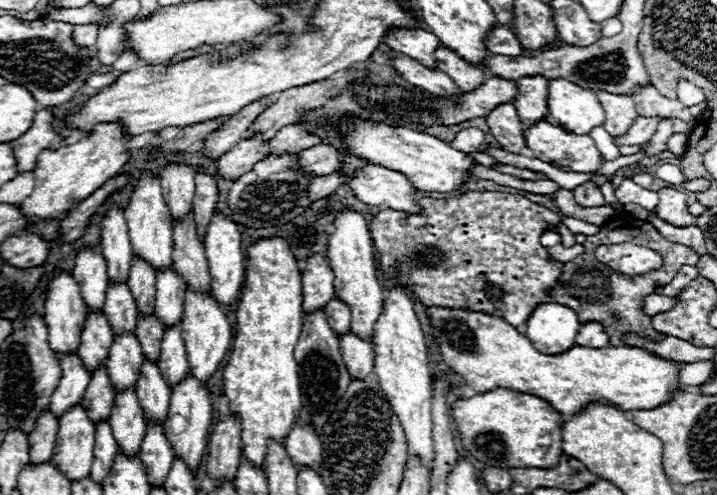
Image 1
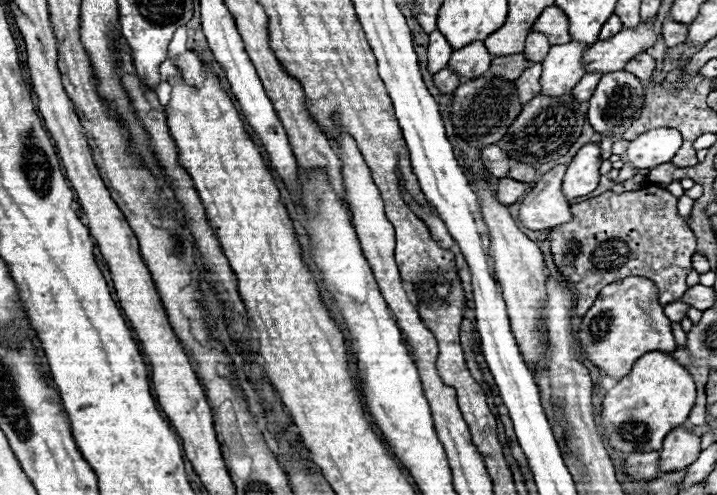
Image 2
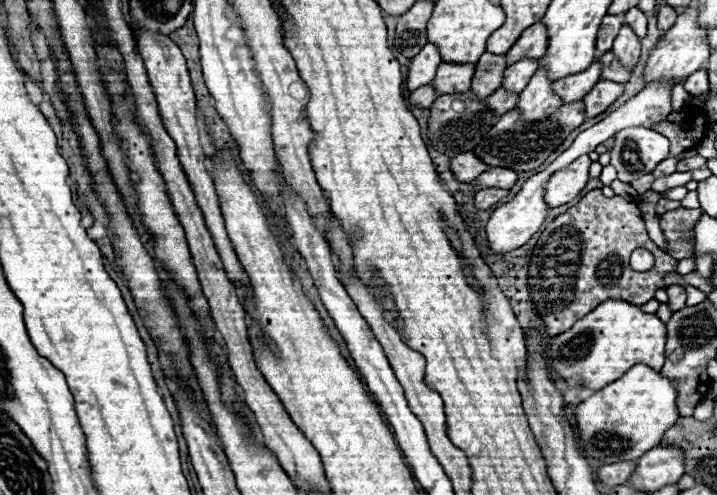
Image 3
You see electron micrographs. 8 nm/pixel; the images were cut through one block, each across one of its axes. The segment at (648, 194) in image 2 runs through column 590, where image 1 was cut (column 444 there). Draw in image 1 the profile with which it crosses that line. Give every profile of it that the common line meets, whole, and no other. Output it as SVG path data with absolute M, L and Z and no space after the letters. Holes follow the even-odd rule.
M474 190L462 192L462 194L454 196L454 198L440 198L440 200L436 200L436 198L420 198L420 200L418 200L418 206L422 208L420 214L408 214L408 212L402 212L402 210L386 208L386 210L378 212L378 214L368 222L368 226L370 226L370 230L372 230L372 242L374 242L374 246L376 246L376 250L378 250L378 254L380 254L380 260L378 260L380 270L382 270L384 274L388 274L390 280L398 278L400 284L404 284L404 286L412 292L412 296L414 296L418 302L422 302L422 304L426 304L426 306L434 306L434 304L436 304L436 306L466 308L466 310L470 310L470 312L478 312L478 310L480 310L480 312L492 314L492 316L500 316L500 318L508 320L512 326L524 324L524 322L528 320L528 316L532 314L532 310L534 310L538 304L546 302L546 296L548 296L546 290L556 284L556 280L558 280L558 276L560 276L560 270L562 270L562 264L552 262L552 260L548 258L546 248L540 246L538 240L540 240L540 236L542 236L542 232L546 230L548 224L554 224L554 226L556 226L556 224L562 220L558 214L550 212L548 208L544 208L544 206L540 206L540 204L536 204L536 202L530 202L528 198L524 198L524 196L520 196L520 194L506 194L506 192L474 192Z

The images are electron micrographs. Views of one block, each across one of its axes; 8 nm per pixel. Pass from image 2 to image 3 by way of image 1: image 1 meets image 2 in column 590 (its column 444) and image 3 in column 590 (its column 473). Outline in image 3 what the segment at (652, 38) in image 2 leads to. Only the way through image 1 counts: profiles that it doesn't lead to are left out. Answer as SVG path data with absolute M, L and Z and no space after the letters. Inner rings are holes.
M594 60L584 72L576 72L556 80L552 88L564 102L572 102L584 98L600 80L602 80L602 62Z

